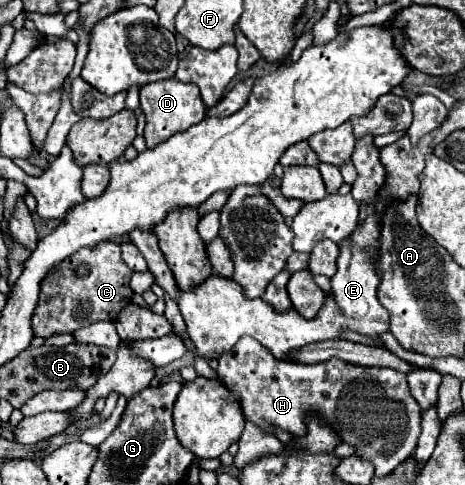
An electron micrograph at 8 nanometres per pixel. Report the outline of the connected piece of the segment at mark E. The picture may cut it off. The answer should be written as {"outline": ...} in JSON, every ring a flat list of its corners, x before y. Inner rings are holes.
{"outline":[[373,215,373,219,367,219,361,227,357,227,353,231,353,237,349,237,343,245,341,245,341,255,337,259,337,275,331,279,331,295,327,295,325,305,321,307,321,311,317,313,317,317,313,319,305,319,301,317,295,309,277,313,267,301,263,299,249,299,245,295,245,291,241,291,241,285,235,283,233,279,225,279,219,275,211,275,209,281,201,283,201,287,197,287,197,291,181,291,179,297,179,311,187,323,187,333,193,339,197,351,207,357,207,359,217,359,219,355,223,355,225,351,233,349,233,345,243,337,249,335,253,339,257,339,263,347,267,347,277,359,287,359,287,355,291,351,299,351,301,347,309,345,309,343,317,343,317,341,327,341,327,339,343,339,345,331,353,331,371,339,379,339,383,333,389,331,389,315,385,311,385,307,381,307,379,299,377,299,377,271,373,271,373,251,377,251,377,215]]}

